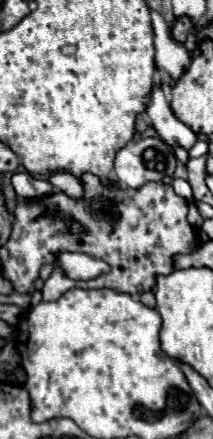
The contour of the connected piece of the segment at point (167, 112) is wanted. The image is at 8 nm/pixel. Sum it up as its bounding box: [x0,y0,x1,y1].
[146,87,196,149]

